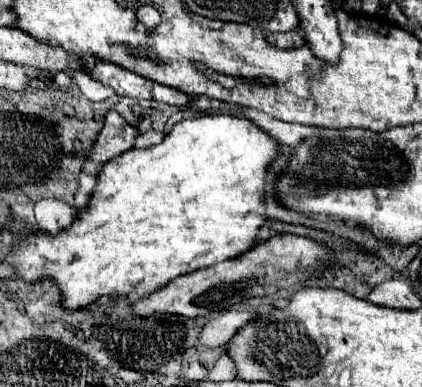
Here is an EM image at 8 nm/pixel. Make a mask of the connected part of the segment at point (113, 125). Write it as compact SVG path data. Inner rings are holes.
M109 111L105 117L103 129L97 135L97 141L93 143L93 151L83 165L83 173L97 175L99 169L109 159L129 151L133 147L135 137L137 137L137 131L131 125L125 125L115 111Z

